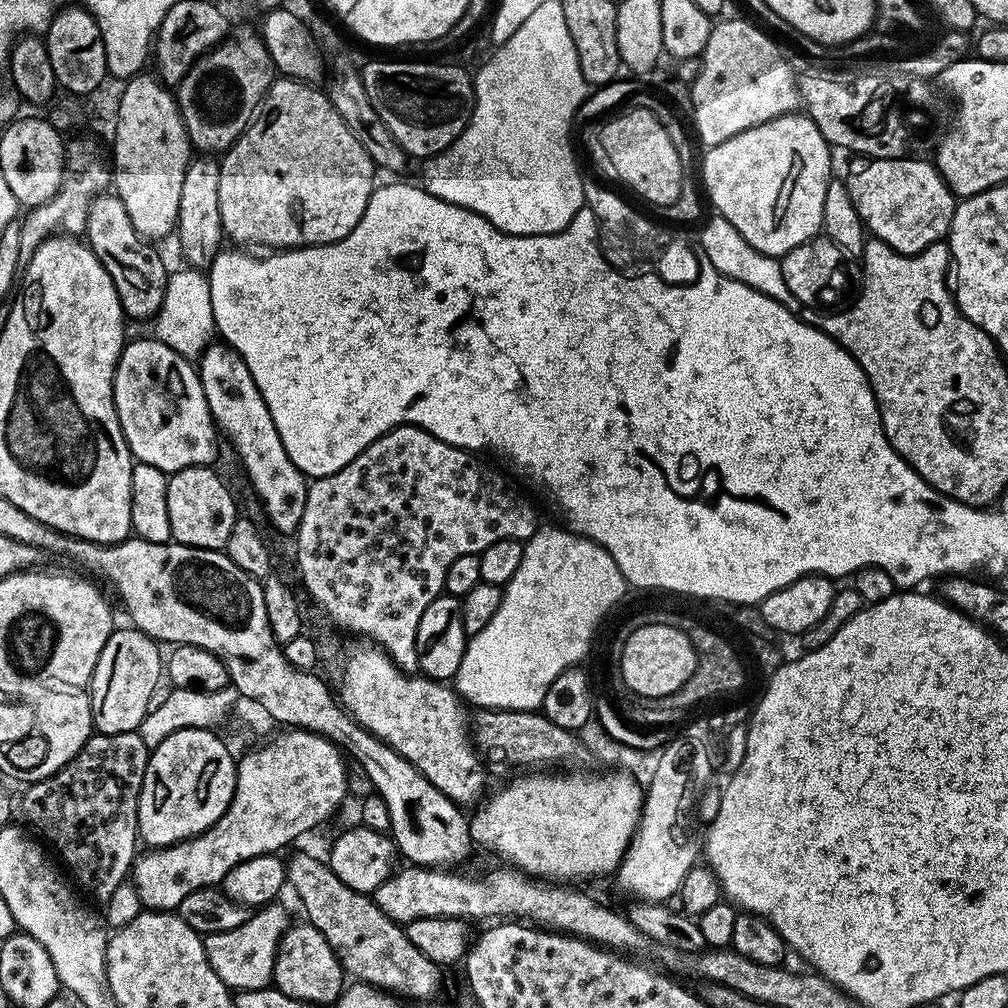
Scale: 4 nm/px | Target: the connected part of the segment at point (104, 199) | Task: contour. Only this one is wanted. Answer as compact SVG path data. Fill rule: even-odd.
M115 194L96 196L90 206L86 228L86 243L100 260L106 274L110 274L125 317L129 321L151 321L164 301L170 272L164 269L163 258L152 249L155 247L136 233L134 222L130 222L130 214L126 214L126 206L122 206L120 197Z

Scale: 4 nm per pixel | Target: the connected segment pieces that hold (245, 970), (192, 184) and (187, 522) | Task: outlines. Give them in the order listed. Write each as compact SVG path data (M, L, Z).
M273 902L253 911L248 920L242 922L242 926L203 937L204 949L214 974L222 978L228 989L236 992L269 987L273 983L280 940L289 927L287 910L280 905L280 902Z
M208 154L189 159L186 178L182 178L182 198L178 198L178 218L175 235L180 236L180 252L196 270L212 267L212 259L222 250L220 240L225 239L222 210L218 210L218 182L220 160Z
M215 467L183 468L171 473L166 490L166 506L170 510L170 530L172 540L191 548L215 548L222 550L226 546L226 538L230 538L230 530L234 530L234 522L238 518L236 500L224 480L215 472Z

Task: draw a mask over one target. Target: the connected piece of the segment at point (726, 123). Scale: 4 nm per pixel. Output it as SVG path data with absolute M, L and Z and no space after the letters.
M751 19L723 20L713 23L712 33L701 56L702 72L690 85L692 120L696 123L696 132L700 135L705 149L734 138L734 134L742 134L742 130L762 126L762 122L770 122L779 116L793 115L801 107L798 76L797 73L792 73L791 66L784 61L785 53L781 45Z

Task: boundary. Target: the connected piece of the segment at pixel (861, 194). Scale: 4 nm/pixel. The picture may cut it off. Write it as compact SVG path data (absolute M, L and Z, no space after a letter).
M905 158L903 160L869 159L860 168L860 173L847 181L848 193L854 202L856 212L864 223L865 229L875 239L889 244L895 252L906 256L915 256L917 252L928 248L931 244L939 244L945 239L952 225L954 210L958 203L952 195L948 184L940 177L935 163L924 161L924 158Z

